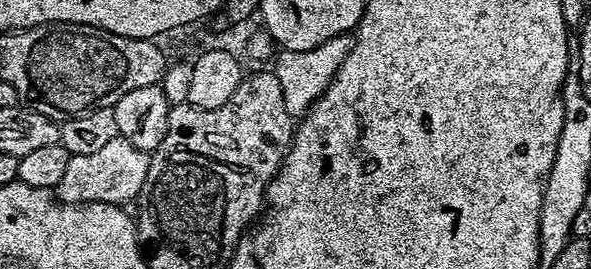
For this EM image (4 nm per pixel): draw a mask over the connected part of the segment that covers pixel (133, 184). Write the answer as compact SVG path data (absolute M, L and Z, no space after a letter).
M114 139L94 153L71 156L65 177L61 177L57 188L58 198L68 203L127 205L131 198L134 200L142 192L150 164L148 152L137 149L137 145L129 145L129 141L124 139Z

